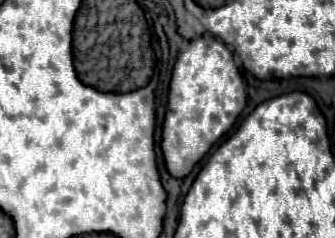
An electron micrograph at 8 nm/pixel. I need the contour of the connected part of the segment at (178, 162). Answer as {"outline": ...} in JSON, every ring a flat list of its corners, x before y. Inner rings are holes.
{"outline":[[199,36,179,54,171,86,169,110,163,122,161,150,171,176,183,178,209,152,209,148,235,124,247,104,243,76,235,66,231,50,215,36]]}

